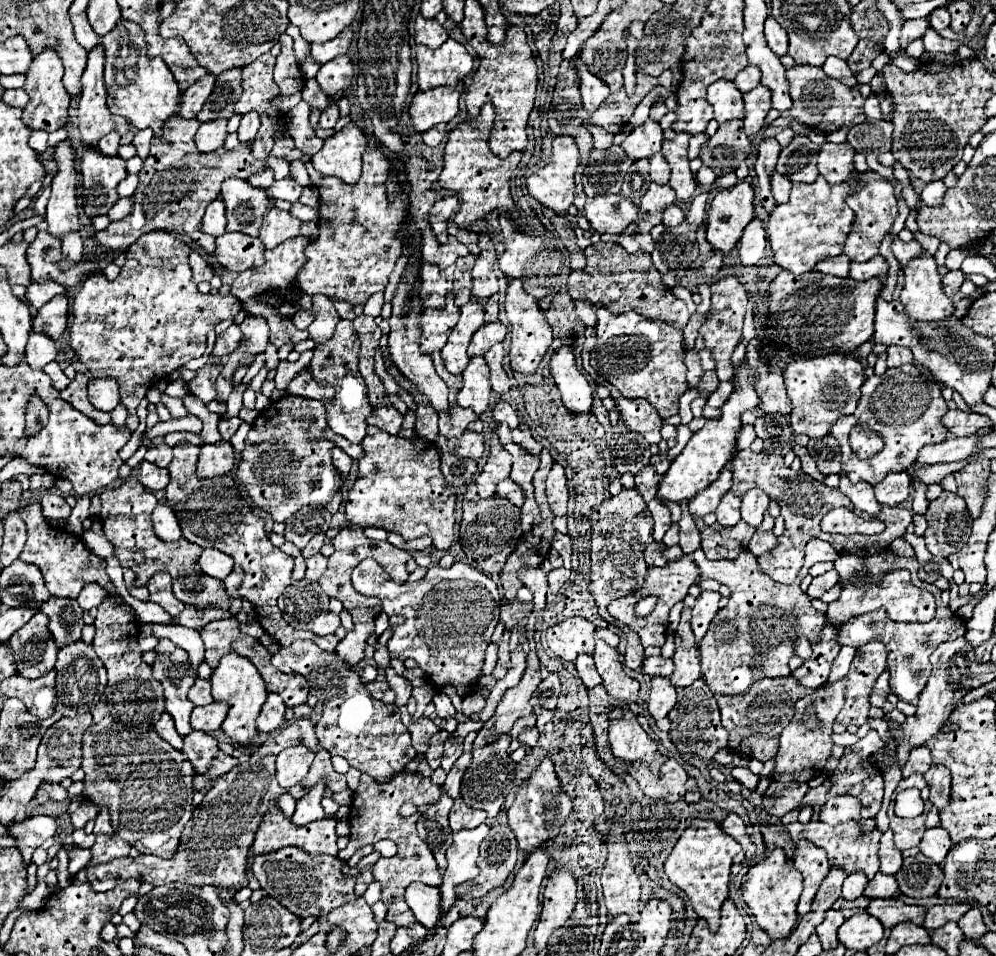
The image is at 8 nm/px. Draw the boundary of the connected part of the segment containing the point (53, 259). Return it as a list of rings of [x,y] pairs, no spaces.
[[[42,231],[38,233],[36,241],[30,243],[26,255],[28,255],[28,263],[32,267],[32,281],[36,281],[36,283],[52,279],[64,287],[74,287],[74,285],[78,285],[78,281],[84,281],[98,269],[96,259],[86,257],[80,263],[76,263],[74,269],[62,271],[58,267],[58,263],[62,259],[60,239],[50,233],[42,233]]]

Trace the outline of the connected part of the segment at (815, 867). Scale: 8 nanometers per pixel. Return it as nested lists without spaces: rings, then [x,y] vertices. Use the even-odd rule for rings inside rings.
[[[804,837],[798,839],[798,843],[794,847],[796,847],[796,853],[792,859],[794,867],[804,875],[804,891],[802,891],[800,901],[798,901],[798,915],[802,917],[810,911],[814,895],[816,895],[822,879],[830,871],[830,865],[826,859],[826,851],[812,845]]]

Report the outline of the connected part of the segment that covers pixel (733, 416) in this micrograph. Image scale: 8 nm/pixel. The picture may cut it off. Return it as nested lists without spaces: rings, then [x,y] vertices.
[[[746,363],[740,369],[736,369],[736,379],[738,379],[736,391],[724,403],[722,417],[714,419],[714,421],[706,421],[706,425],[692,435],[692,439],[682,449],[682,453],[672,461],[668,473],[662,475],[660,489],[658,489],[658,499],[662,503],[668,503],[668,501],[672,501],[672,503],[690,501],[690,497],[694,497],[694,493],[706,489],[712,481],[716,481],[716,477],[722,471],[722,467],[726,465],[726,461],[730,461],[734,457],[736,435],[738,435],[738,431],[742,427],[740,415],[744,411],[748,411],[748,409],[756,409],[758,403],[760,403],[760,399],[756,395],[756,389],[750,383],[754,379],[754,371]]]

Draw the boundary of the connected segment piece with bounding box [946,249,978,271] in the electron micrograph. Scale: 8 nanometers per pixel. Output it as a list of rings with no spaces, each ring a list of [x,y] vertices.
[[[952,249],[952,251],[948,253],[948,257],[946,257],[946,269],[950,269],[950,271],[960,269],[964,257],[976,255],[976,253],[978,253],[978,249]]]

